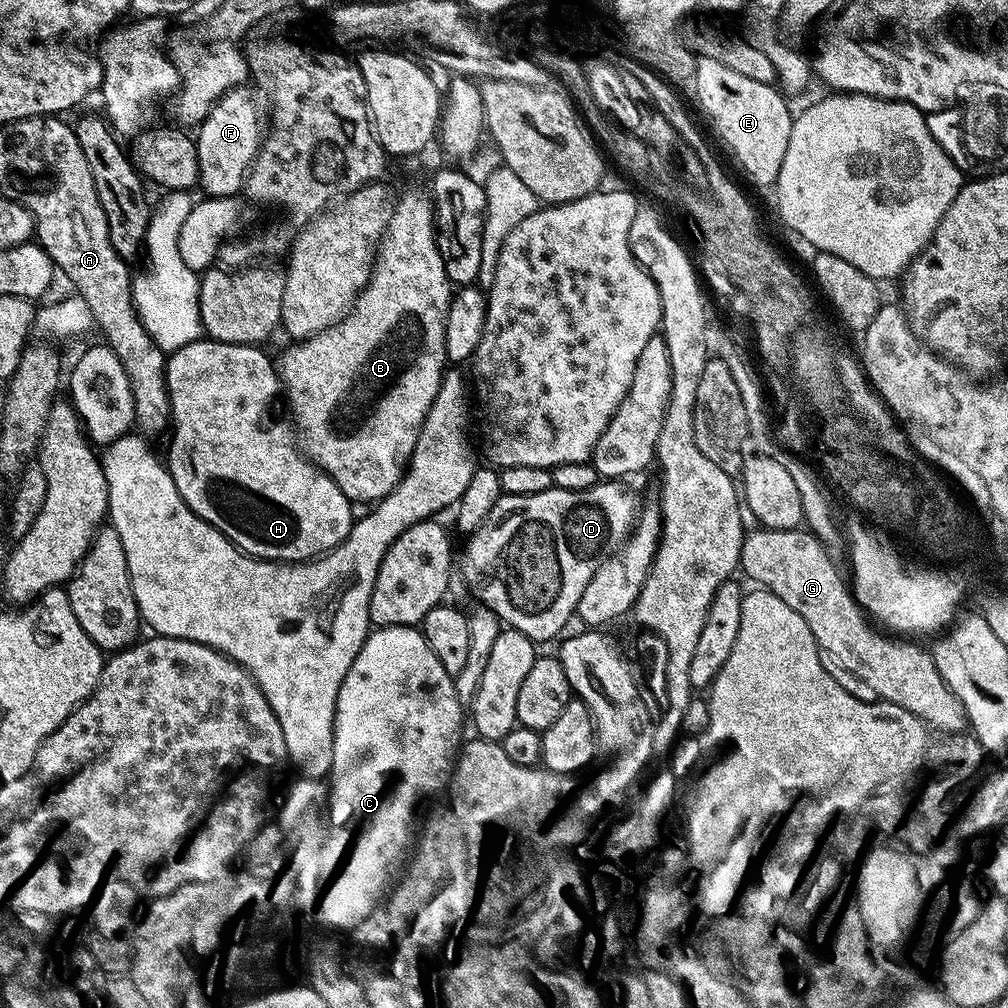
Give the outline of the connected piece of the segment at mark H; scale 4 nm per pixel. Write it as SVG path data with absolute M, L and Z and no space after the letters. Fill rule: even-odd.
M201 338L194 342L190 342L189 345L184 345L180 349L171 353L167 357L166 367L168 370L168 391L172 397L172 419L170 421L170 437L172 436L172 449L169 450L168 456L166 455L166 467L168 472L174 478L174 486L178 486L178 494L182 494L182 498L186 502L186 506L190 506L190 510L195 516L200 516L207 524L214 526L226 539L230 541L234 547L240 549L241 552L246 553L248 556L254 556L257 560L275 560L277 562L303 562L306 560L313 559L318 556L324 555L324 553L329 552L334 546L338 546L346 538L346 534L350 532L354 523L354 515L352 516L352 508L354 508L353 501L346 498L346 494L342 494L342 490L338 490L338 486L334 482L334 478L330 478L326 473L321 470L301 449L298 447L296 449L296 444L294 441L288 437L288 432L280 424L275 424L272 421L272 395L277 391L281 391L282 385L280 382L280 373L278 371L277 365L274 363L270 357L264 353L265 349L263 347L257 346L255 344L231 344L230 342L218 342L217 340L211 338Z

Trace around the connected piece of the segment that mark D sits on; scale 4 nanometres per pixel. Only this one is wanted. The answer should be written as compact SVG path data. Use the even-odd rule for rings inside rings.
M598 482L586 490L562 490L553 486L542 494L530 494L529 496L501 495L500 501L490 510L490 514L478 526L478 530L467 537L468 545L464 548L464 557L461 560L459 557L458 560L458 567L466 576L471 595L483 607L493 608L507 627L518 629L522 634L529 636L533 642L541 642L540 640L555 641L558 637L558 630L565 625L567 619L574 615L578 606L578 598L582 598L582 590L586 590L586 582L590 582L590 578L594 578L594 570L598 561L605 556L611 556L623 544L629 532L632 531L632 525L636 523L638 515L636 500L620 484L623 483Z

